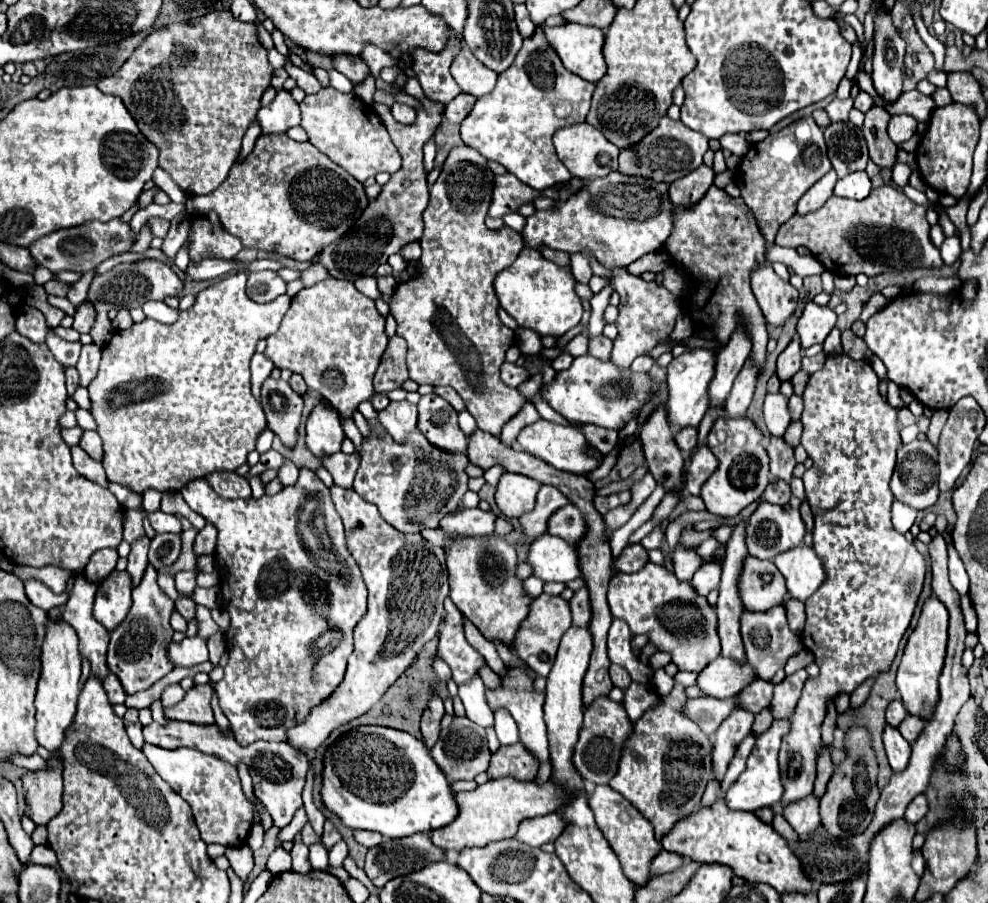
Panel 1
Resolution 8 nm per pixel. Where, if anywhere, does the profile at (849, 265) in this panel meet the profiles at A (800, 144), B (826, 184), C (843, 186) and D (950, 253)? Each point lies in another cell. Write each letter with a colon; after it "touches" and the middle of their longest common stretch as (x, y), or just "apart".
A: touches (783, 223)
B: touches (815, 209)
C: touches (852, 198)
D: touches (940, 256)

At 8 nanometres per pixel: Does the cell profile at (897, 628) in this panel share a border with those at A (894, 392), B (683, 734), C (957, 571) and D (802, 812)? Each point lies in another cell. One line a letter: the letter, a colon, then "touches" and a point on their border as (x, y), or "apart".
A: touches (889, 403)
B: apart
C: apart
D: touches (798, 800)

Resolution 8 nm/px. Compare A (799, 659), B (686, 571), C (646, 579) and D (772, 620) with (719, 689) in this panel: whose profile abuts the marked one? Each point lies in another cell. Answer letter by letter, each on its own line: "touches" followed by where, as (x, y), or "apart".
A: apart
B: apart
C: touches (710, 662)
D: touches (754, 667)

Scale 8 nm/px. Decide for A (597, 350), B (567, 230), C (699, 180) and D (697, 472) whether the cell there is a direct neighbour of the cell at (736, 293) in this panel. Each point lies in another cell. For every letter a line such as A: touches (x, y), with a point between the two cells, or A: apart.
A: apart
B: touches (672, 228)
C: touches (698, 202)
D: apart

